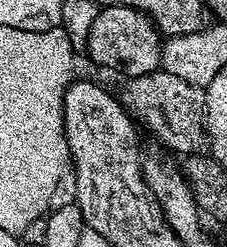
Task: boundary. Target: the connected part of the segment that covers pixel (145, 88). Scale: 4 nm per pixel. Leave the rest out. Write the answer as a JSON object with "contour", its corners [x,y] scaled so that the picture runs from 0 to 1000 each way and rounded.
{"contour":[[[692,279],[661,300],[577,308],[529,377],[551,445],[595,486],[687,547],[705,579],[727,579],[758,611],[780,611],[793,636],[824,636],[894,615],[907,595],[903,534],[903,364],[789,320],[718,279]]]}

